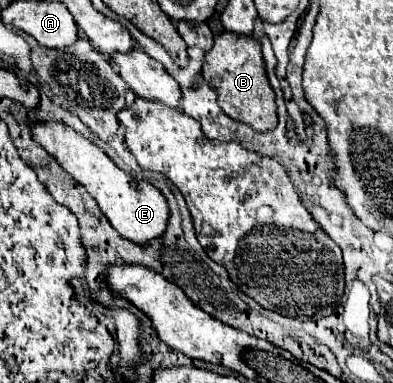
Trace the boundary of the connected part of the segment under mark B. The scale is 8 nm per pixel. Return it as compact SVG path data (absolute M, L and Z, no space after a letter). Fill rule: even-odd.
M230 31L220 33L214 41L214 47L206 53L202 75L210 89L218 95L218 105L228 117L242 121L260 133L276 127L274 91L266 77L260 43L254 37L236 35Z

